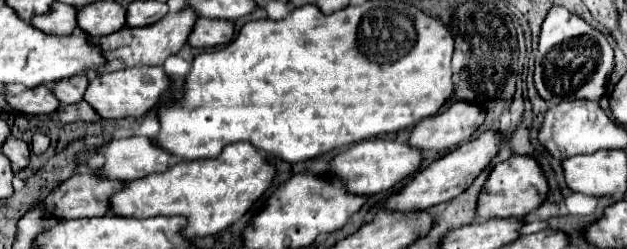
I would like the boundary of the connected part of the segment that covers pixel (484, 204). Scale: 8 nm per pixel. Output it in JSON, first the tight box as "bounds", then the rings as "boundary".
{"bounds":[476,155,548,221],"boundary":[[[512,155],[510,159],[498,163],[480,195],[478,195],[478,203],[476,203],[476,215],[478,215],[478,221],[486,221],[490,219],[490,215],[498,217],[498,219],[522,219],[526,213],[538,209],[544,199],[548,197],[548,181],[546,181],[546,175],[542,173],[540,165],[536,163],[536,159],[528,157],[528,155]]]}

